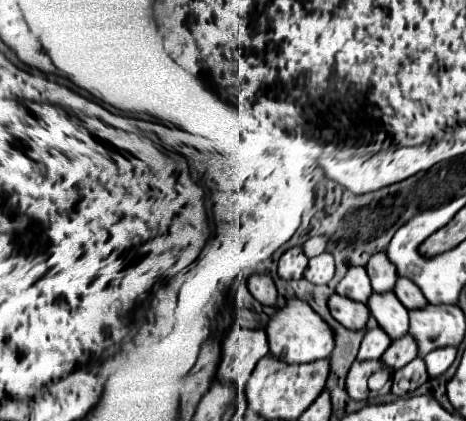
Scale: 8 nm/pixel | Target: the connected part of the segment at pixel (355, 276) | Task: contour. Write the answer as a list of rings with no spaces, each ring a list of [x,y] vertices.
[[[365,266],[349,268],[345,278],[337,286],[337,294],[347,296],[351,300],[359,300],[359,302],[367,302],[371,292],[373,292],[371,290],[371,280],[369,280],[369,274],[367,274]]]

